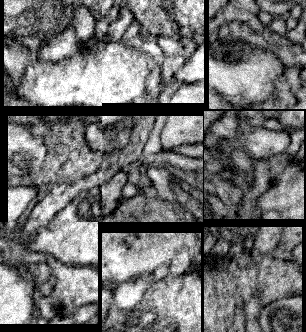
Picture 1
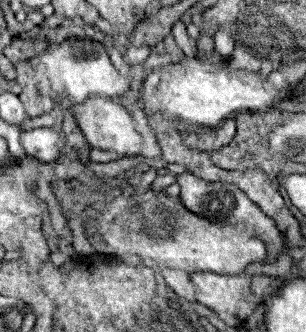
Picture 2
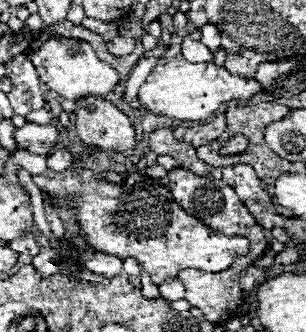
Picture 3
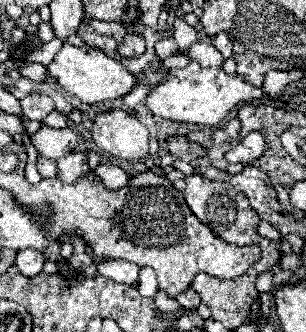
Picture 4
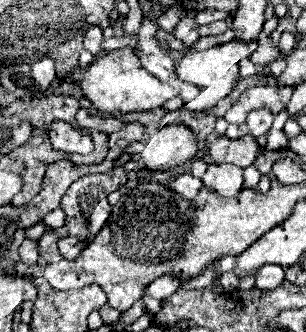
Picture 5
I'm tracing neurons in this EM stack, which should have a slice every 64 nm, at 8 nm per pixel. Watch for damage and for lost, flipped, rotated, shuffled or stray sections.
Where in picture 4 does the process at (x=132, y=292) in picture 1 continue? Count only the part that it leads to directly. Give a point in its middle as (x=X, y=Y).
(x=188, y=299)

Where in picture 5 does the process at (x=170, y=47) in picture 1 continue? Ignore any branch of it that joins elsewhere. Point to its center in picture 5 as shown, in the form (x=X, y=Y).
(x=185, y=31)

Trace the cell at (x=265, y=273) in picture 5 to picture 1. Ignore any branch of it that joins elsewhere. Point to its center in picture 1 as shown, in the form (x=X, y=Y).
(x=267, y=237)

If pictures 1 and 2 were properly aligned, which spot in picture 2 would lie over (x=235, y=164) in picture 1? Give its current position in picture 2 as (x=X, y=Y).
(x=66, y=172)

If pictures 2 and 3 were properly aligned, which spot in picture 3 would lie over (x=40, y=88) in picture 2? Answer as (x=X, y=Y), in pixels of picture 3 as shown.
(x=27, y=86)

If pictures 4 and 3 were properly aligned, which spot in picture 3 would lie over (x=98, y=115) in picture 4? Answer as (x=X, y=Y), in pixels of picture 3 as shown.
(x=85, y=111)

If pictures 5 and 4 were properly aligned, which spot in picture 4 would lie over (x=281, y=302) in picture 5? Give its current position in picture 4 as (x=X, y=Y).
(x=14, y=292)

